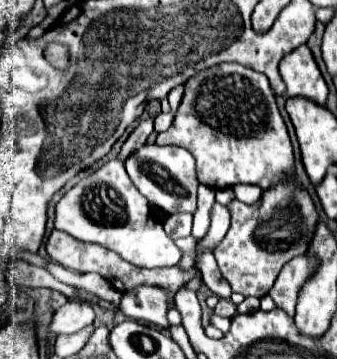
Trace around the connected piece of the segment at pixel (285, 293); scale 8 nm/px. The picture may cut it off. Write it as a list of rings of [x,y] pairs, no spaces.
[[[299,256],[289,260],[289,264],[281,268],[273,288],[269,290],[269,296],[275,300],[275,304],[285,312],[289,312],[289,316],[295,314],[297,288],[301,288],[301,280],[309,276],[309,268],[313,268],[313,260],[309,260],[309,256]]]

